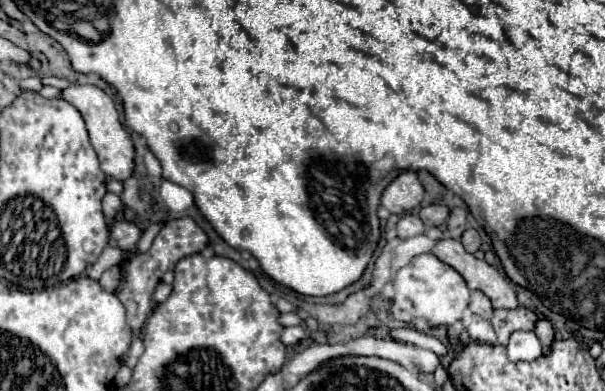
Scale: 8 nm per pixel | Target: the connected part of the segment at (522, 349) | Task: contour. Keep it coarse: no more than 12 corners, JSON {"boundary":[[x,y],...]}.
{"boundary":[[533,331],[511,335],[511,361],[535,361],[543,351]]}

